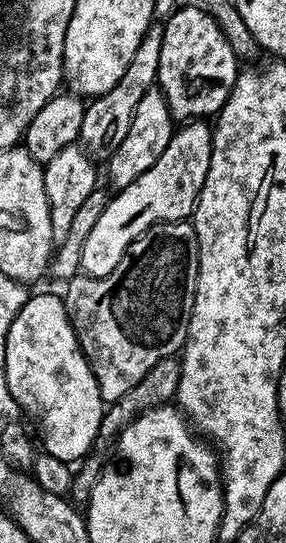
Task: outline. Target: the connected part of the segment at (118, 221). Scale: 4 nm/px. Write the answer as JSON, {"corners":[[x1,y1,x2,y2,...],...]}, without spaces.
{"corners":[[188,121,177,126,172,133,170,145,130,185,119,188,109,198,106,209,102,209,102,217,94,225,90,237,86,237,86,245,82,249,80,270,85,275,101,279,106,277,122,261,126,249,140,236,147,227,155,223,178,223,187,220,196,209,202,185,206,181,206,173,210,169,212,156,212,127,204,121]]}

